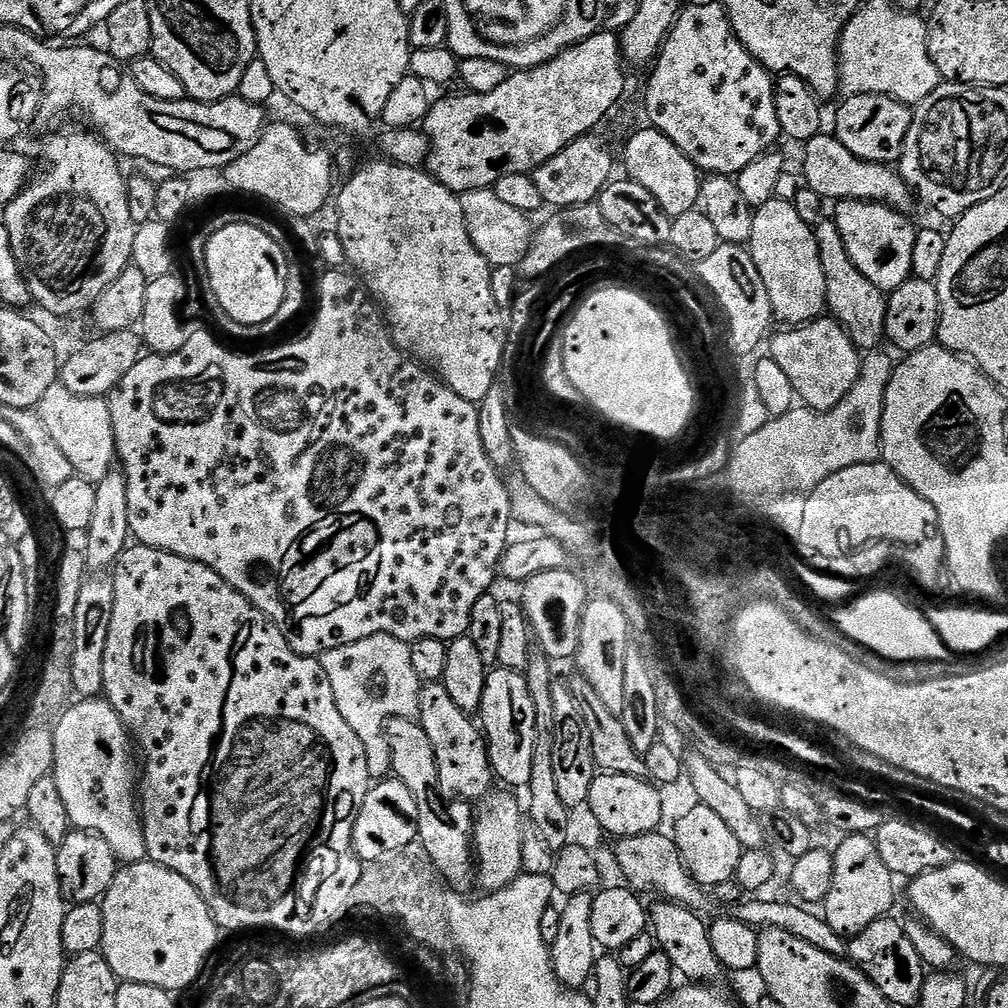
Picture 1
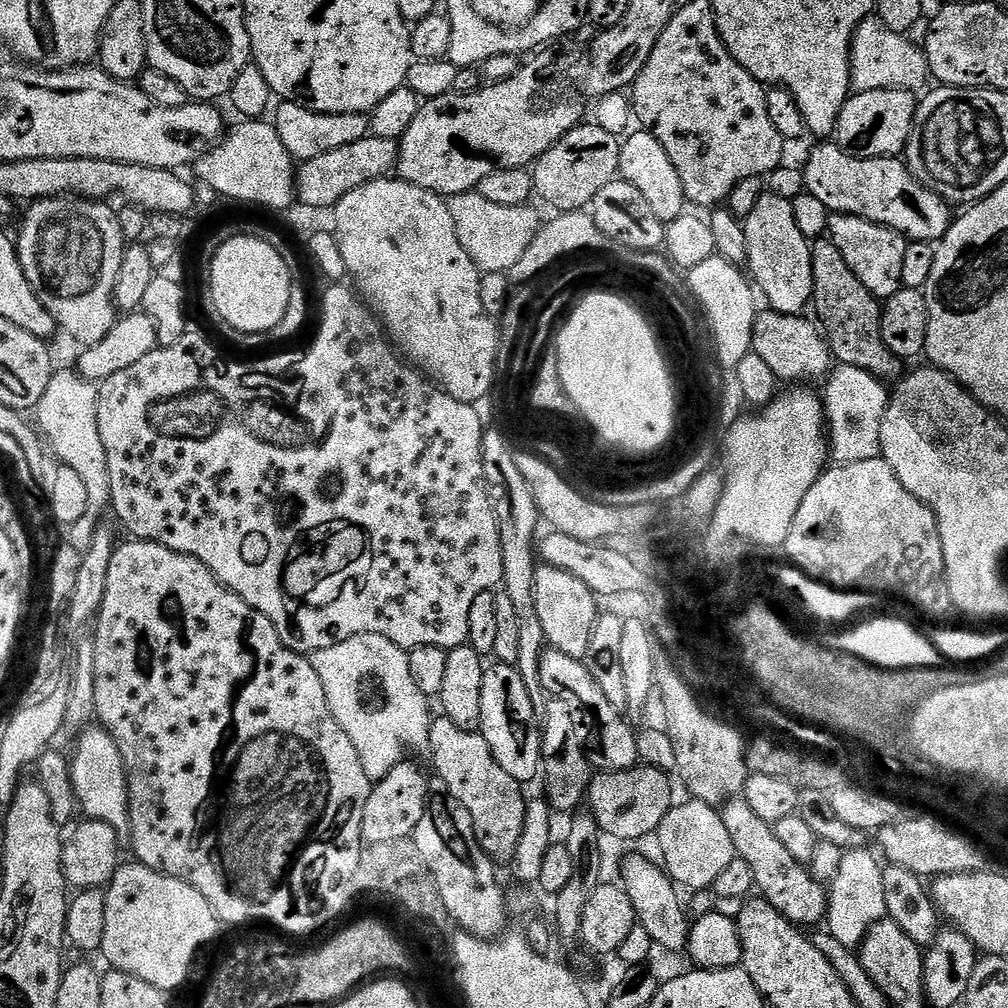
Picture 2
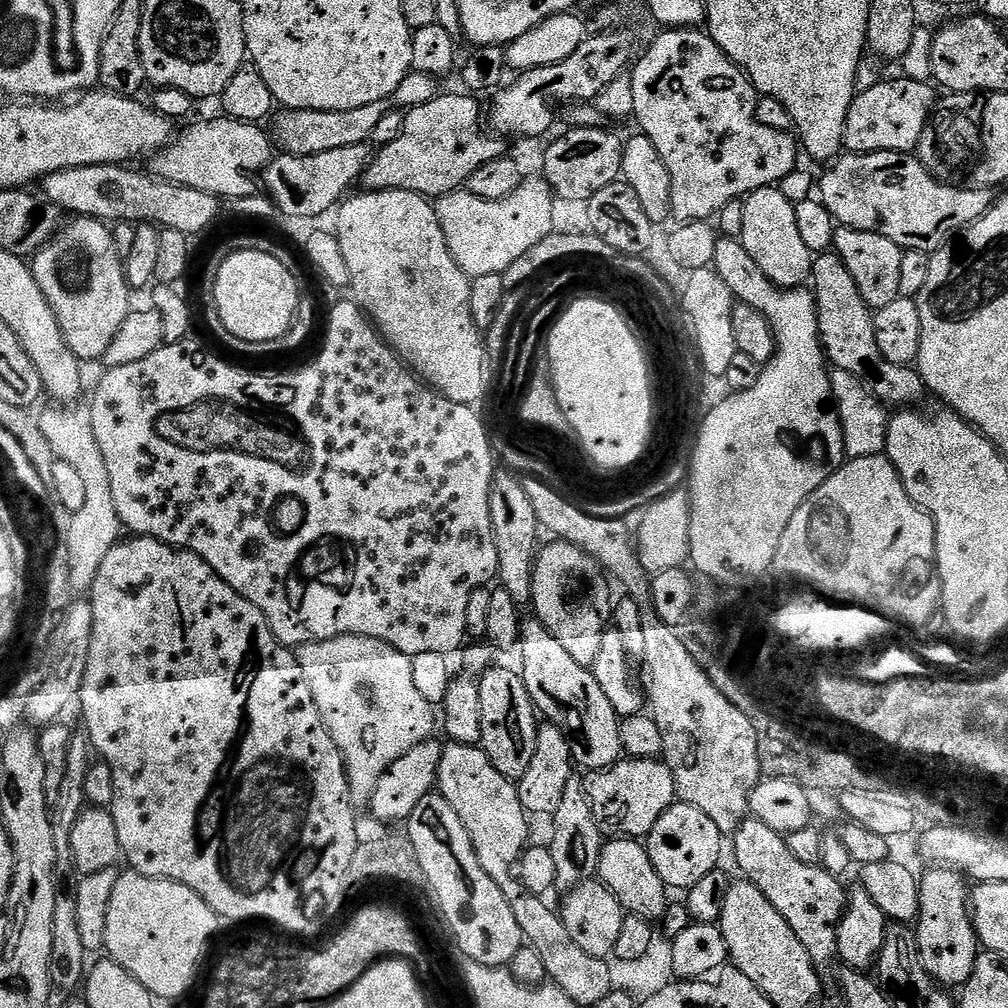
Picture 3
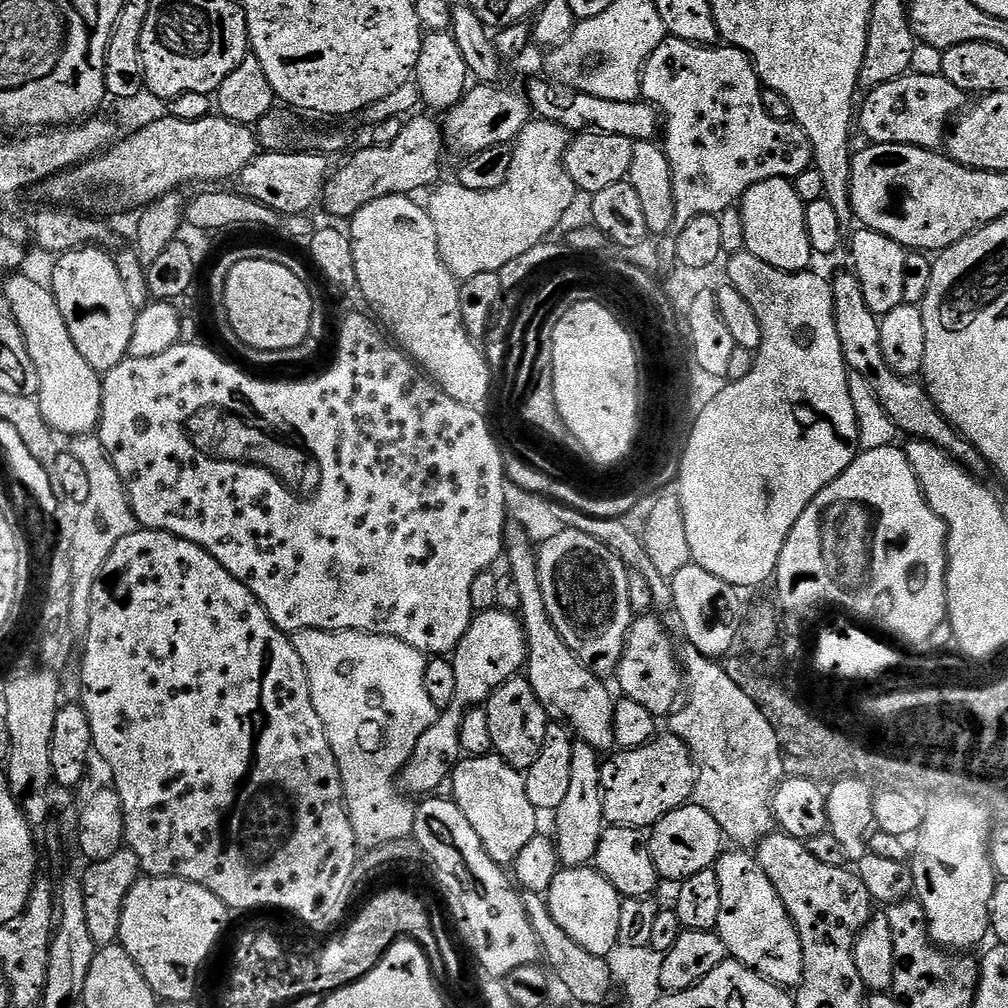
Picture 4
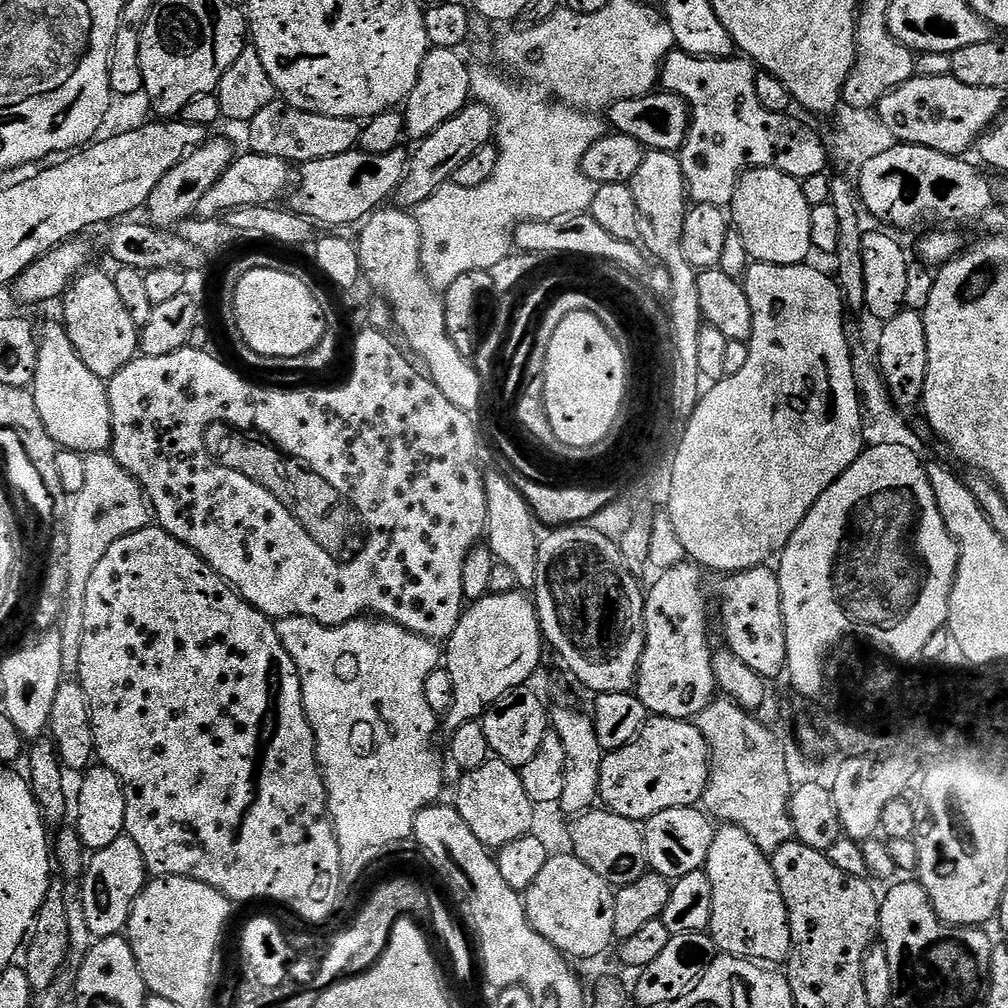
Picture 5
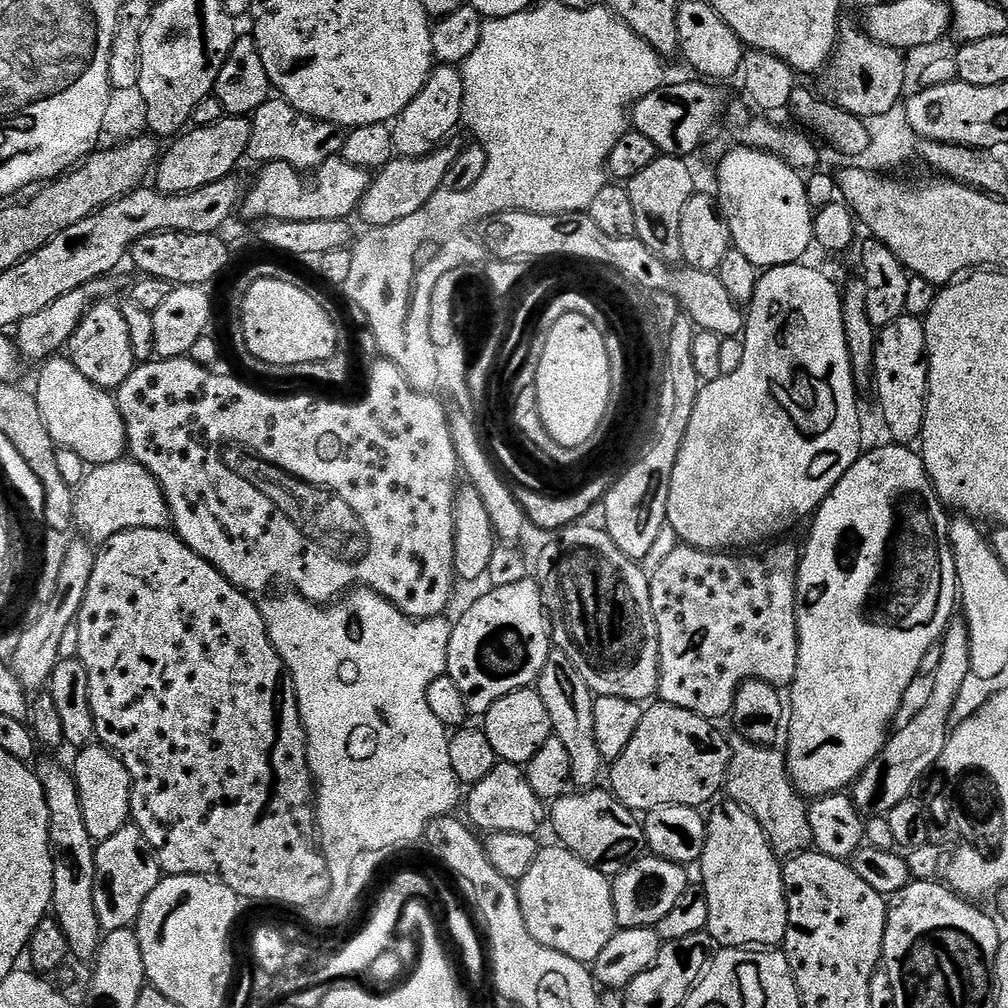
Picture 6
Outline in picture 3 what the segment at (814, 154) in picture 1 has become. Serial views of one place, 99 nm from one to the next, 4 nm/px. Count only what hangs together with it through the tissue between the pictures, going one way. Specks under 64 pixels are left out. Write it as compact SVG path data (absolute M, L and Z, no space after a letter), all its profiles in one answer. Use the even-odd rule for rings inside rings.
M866 152L863 154L844 154L839 157L831 165L832 168L824 177L820 176L818 180L818 196L823 200L824 205L830 210L833 220L837 225L845 228L857 228L858 230L866 230L867 232L877 232L886 238L890 238L902 250L913 248L914 250L922 250L929 254L938 251L940 248L951 245L953 241L959 237L964 229L972 225L978 218L982 218L992 209L994 203L994 192L991 188L977 188L975 186L960 186L964 188L955 188L952 184L943 184L936 176L931 176L928 173L928 168L919 160L919 155L911 152Z

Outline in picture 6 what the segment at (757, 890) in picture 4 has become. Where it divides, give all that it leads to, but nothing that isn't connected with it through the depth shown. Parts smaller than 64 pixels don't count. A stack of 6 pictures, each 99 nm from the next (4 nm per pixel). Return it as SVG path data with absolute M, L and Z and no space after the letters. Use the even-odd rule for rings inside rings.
M717 803L711 809L713 810L712 817L710 815L707 817L706 846L698 861L700 876L704 879L702 887L706 894L706 902L710 902L710 918L706 930L720 948L775 949L783 945L788 925L788 907L784 893L784 870L781 857L776 855L771 842L768 841L767 834L745 805L723 803Z

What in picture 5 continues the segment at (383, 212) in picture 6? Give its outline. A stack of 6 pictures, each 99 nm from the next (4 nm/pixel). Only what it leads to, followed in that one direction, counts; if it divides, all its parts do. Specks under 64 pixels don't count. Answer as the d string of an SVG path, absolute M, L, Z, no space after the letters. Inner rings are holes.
M469 102L461 112L454 114L454 118L450 118L445 124L438 126L438 130L434 130L434 134L430 134L425 140L421 140L415 145L416 153L413 151L409 155L408 171L405 172L403 182L394 193L395 207L401 210L415 210L422 202L426 202L426 198L430 198L430 194L434 194L434 190L438 190L455 177L458 166L462 166L462 162L466 162L466 158L470 158L470 154L482 150L482 146L493 143L495 134L496 115L485 104Z

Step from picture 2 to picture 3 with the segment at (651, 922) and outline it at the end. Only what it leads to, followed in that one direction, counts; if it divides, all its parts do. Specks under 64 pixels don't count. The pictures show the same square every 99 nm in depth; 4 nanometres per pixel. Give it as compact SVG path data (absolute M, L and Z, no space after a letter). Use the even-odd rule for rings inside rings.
M612 838L605 843L600 852L598 876L624 907L625 913L633 916L645 916L653 922L664 919L664 911L670 903L670 889L662 882L654 862L650 862L647 847L636 838Z

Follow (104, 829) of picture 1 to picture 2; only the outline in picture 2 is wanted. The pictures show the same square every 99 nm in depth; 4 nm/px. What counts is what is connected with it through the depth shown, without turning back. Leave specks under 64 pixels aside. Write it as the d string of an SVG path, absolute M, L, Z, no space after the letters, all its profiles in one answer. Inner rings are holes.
M96 726L85 731L75 742L76 753L71 753L70 767L72 770L72 786L76 795L76 802L81 813L89 820L106 822L118 834L129 831L128 827L128 775L122 762L122 754L114 738L103 727Z

